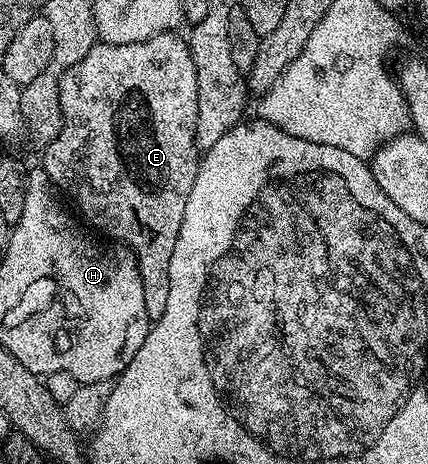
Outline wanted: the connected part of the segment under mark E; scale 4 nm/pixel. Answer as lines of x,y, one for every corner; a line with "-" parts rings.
176,32
156,34
138,44
97,41
78,64
64,71
58,88
64,123
58,136
42,150
42,169
61,195
72,197
73,204
80,209
79,217
131,250
142,276
146,312
152,320
166,312
170,256
174,256
174,244
178,244
186,200
190,188
194,188
202,157
196,144
198,72
187,41
178,35

